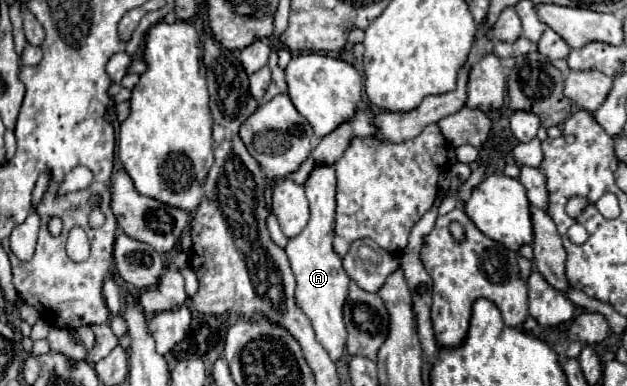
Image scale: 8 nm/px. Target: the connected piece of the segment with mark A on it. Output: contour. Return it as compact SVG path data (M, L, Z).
M315 164L315 168L311 170L303 186L305 186L305 194L309 200L311 218L307 226L303 228L303 232L289 240L289 244L285 246L285 252L289 256L291 270L297 278L295 298L301 310L311 320L317 340L325 346L325 350L329 352L333 360L339 360L345 350L345 338L347 338L341 308L347 298L349 276L345 274L341 266L341 258L333 250L333 238L335 238L333 228L335 228L335 206L337 206L335 202L335 166Z

